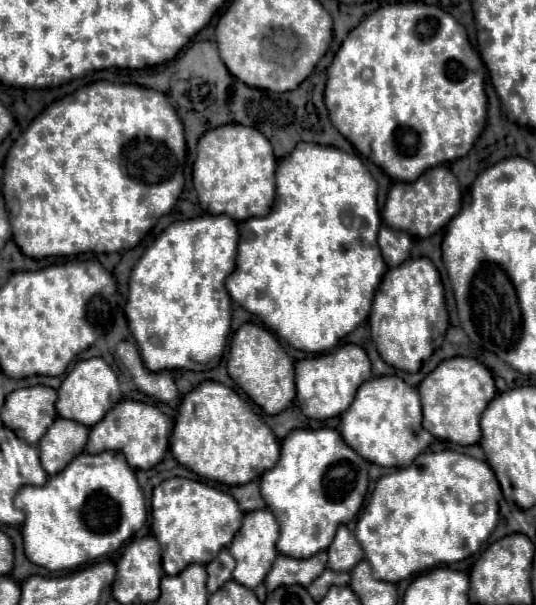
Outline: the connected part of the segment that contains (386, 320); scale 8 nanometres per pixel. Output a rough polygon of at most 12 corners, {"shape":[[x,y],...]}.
{"shape":[[427,257],[389,269],[371,337],[385,363],[415,373],[449,325]]}

